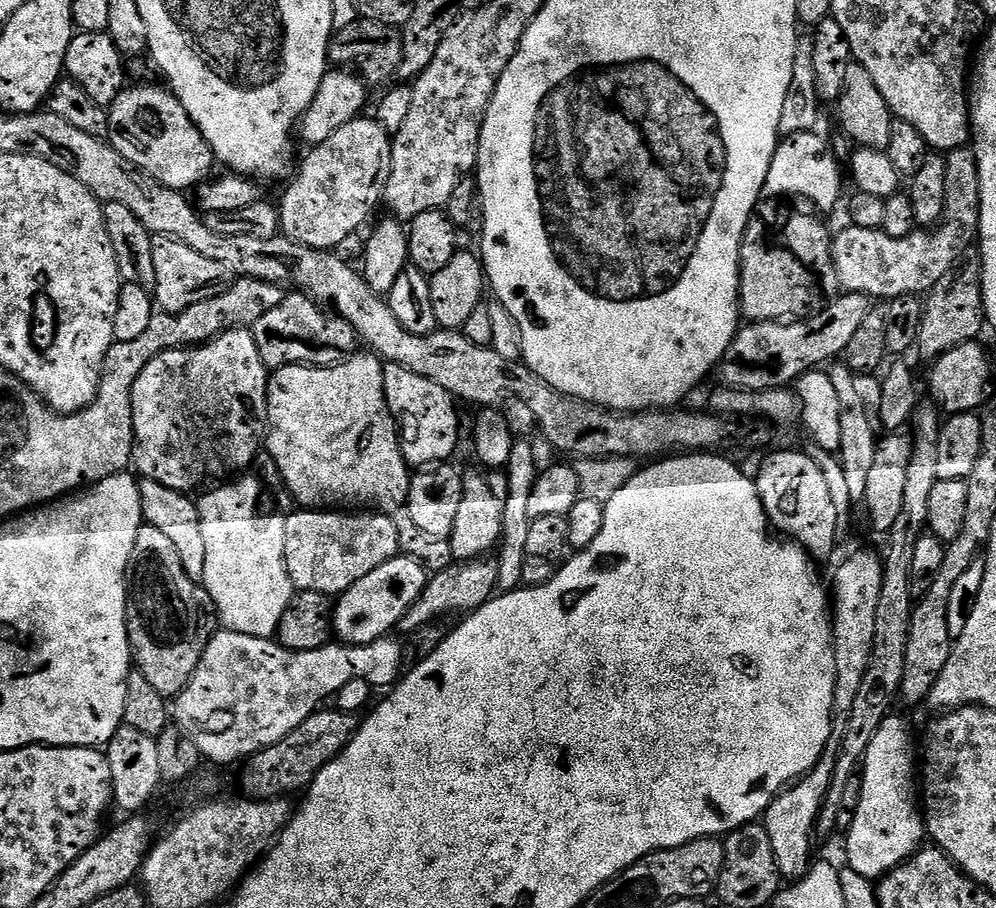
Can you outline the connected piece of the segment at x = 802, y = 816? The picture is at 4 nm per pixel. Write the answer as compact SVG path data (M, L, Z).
M829 746L820 755L820 760L799 780L787 785L784 791L777 792L775 798L764 811L762 823L766 834L770 834L770 846L774 846L774 862L785 881L795 882L808 874L814 863L812 856L812 836L816 832L816 820L824 805L836 765L835 747Z

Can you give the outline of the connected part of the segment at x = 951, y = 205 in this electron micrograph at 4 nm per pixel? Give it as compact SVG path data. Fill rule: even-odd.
M965 146L947 153L944 216L935 228L908 236L899 245L900 256L888 256L890 241L879 231L847 227L837 231L832 241L832 264L844 292L862 292L869 298L881 296L884 302L895 296L931 292L950 266L969 255L968 247L977 243L980 234L980 179L975 152Z

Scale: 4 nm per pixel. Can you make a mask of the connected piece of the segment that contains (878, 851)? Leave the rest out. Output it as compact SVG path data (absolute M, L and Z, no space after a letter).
M889 714L882 722L882 726L878 726L878 734L874 734L866 750L862 761L862 775L859 777L860 792L858 791L856 810L852 814L852 824L846 830L847 867L867 878L879 878L895 870L921 847L920 839L925 839L926 836L924 817L918 807L918 744L917 741L916 744L912 741L911 726L902 717L896 715Z

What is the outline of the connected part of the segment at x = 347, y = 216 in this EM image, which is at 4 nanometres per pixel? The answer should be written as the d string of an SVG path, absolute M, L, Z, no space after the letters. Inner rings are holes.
M357 118L346 122L346 126L342 126L342 130L336 131L335 134L330 134L330 138L326 138L326 142L315 145L311 149L312 152L304 161L300 164L300 169L296 172L296 181L289 186L284 192L284 197L278 200L278 207L280 210L280 231L283 235L287 236L289 240L298 242L299 244L305 244L311 248L319 248L321 250L336 250L339 249L339 244L344 244L348 240L348 236L352 236L368 219L372 216L372 211L376 207L381 207L384 198L384 187L388 181L388 175L390 174L390 154L392 153L392 136L388 133L380 121L375 118Z

